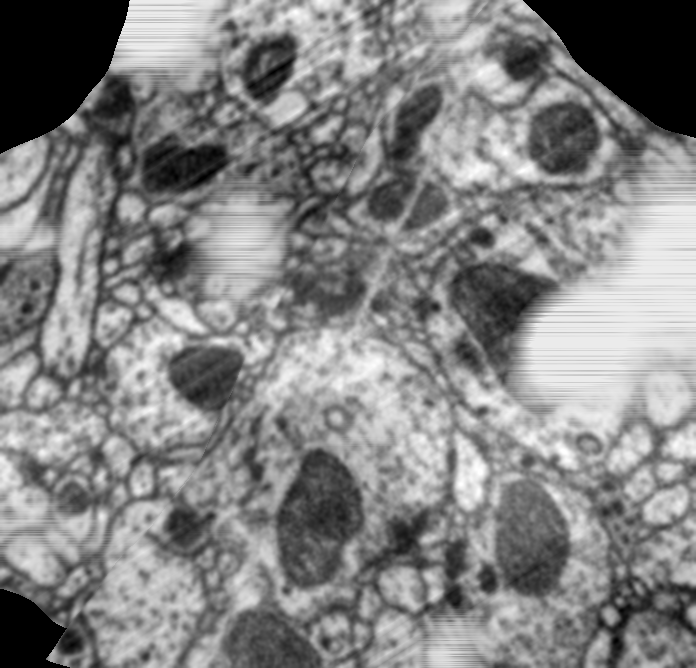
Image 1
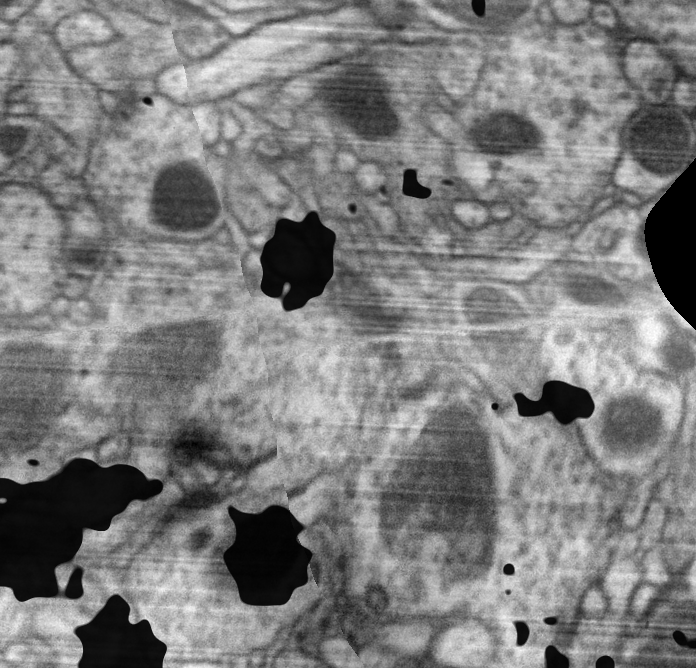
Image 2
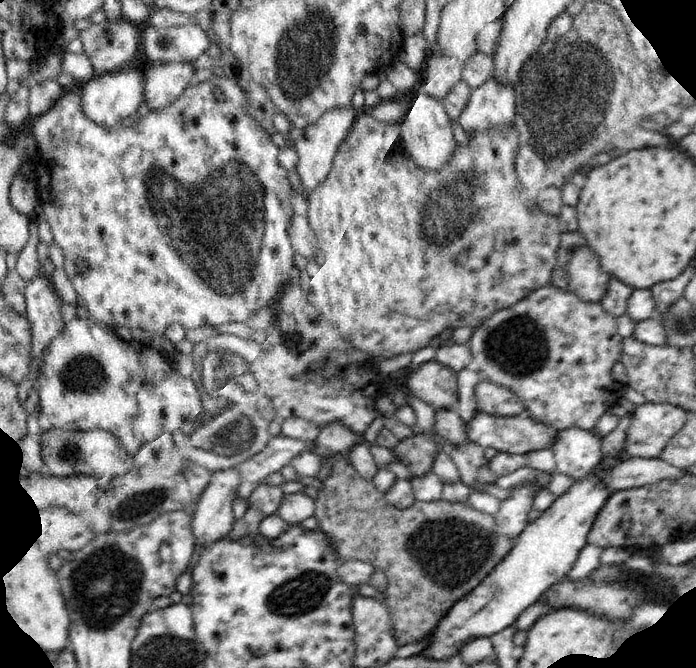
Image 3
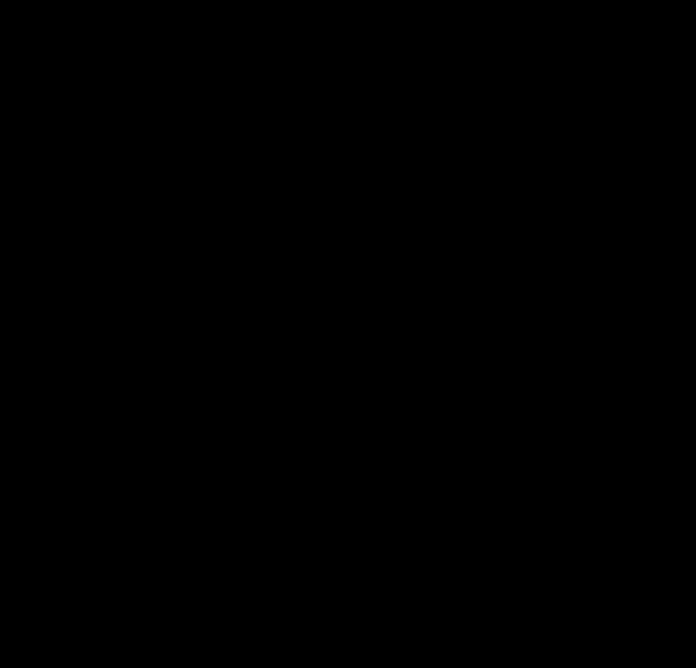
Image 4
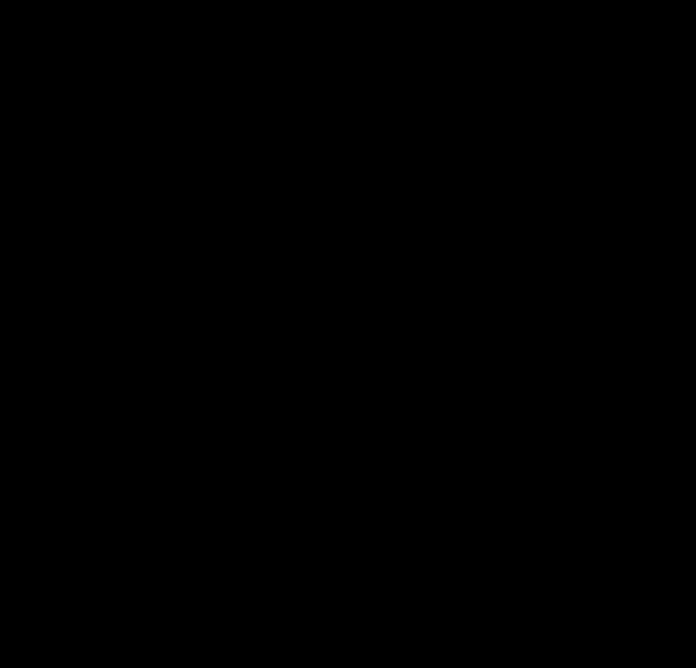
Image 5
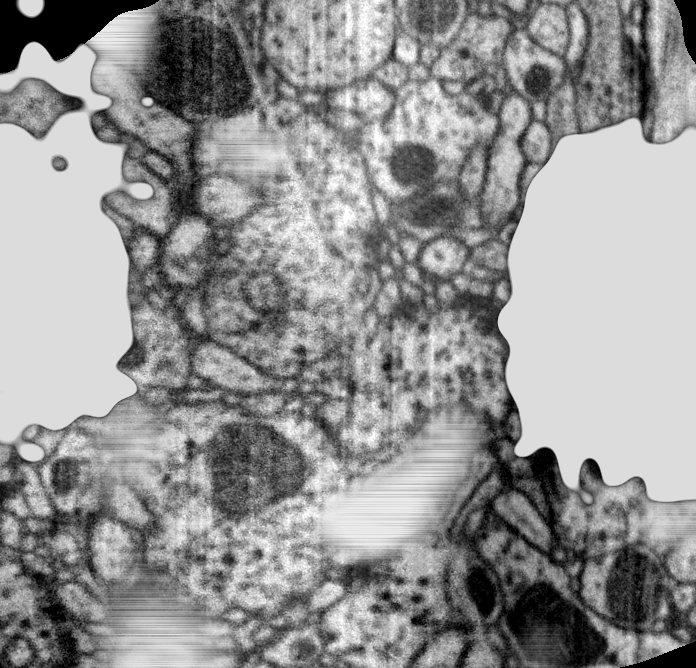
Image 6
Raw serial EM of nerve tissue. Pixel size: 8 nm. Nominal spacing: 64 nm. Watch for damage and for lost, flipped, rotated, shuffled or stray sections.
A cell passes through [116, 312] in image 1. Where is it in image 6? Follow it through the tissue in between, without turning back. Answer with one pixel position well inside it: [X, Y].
[535, 144]

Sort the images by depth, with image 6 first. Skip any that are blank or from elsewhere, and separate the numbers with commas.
6, 3, 2, 1

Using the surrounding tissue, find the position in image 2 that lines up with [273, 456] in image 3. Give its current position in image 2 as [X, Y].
[464, 270]

